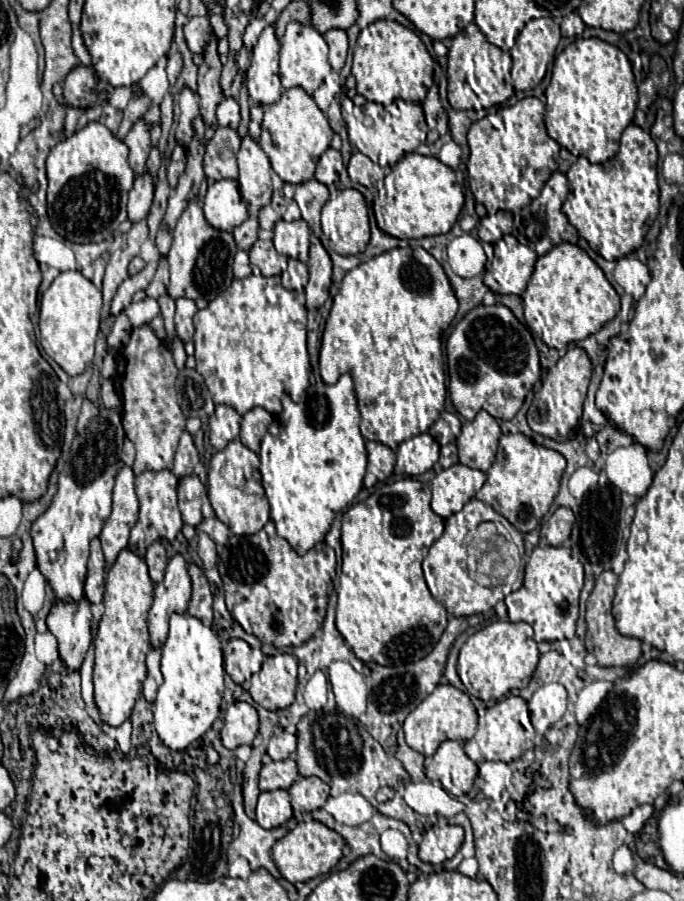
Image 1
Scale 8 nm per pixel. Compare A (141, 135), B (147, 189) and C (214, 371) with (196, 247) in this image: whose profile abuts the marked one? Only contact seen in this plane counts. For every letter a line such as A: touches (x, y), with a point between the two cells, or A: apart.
A: apart
B: apart
C: touches (222, 291)

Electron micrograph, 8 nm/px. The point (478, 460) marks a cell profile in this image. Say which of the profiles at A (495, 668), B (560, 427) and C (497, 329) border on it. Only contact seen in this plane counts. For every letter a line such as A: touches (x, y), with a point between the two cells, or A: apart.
A: apart
B: apart
C: touches (487, 413)

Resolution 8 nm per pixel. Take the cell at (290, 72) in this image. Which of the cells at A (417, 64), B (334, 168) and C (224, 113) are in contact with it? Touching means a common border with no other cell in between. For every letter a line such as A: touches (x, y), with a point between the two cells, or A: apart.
A: apart
B: apart
C: apart

